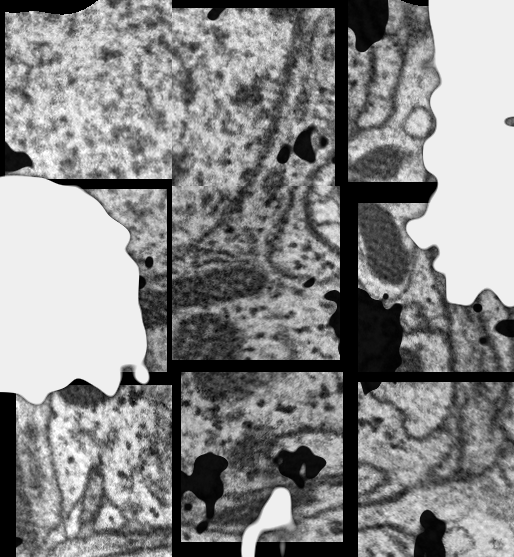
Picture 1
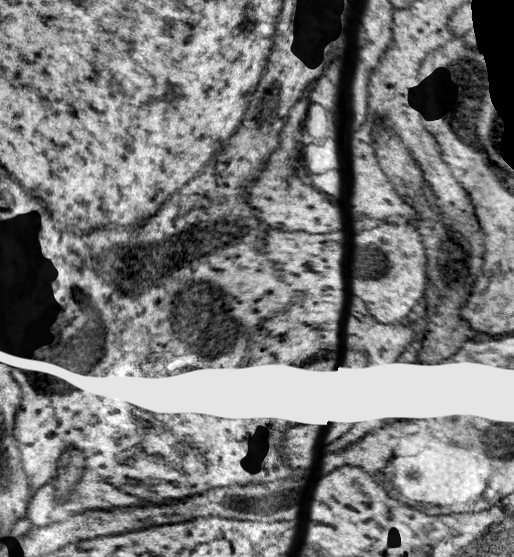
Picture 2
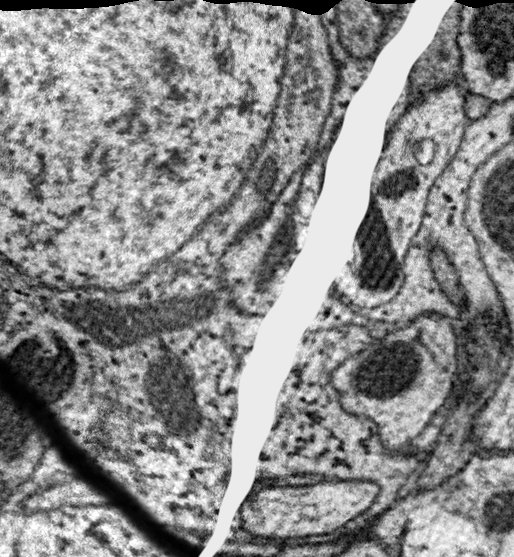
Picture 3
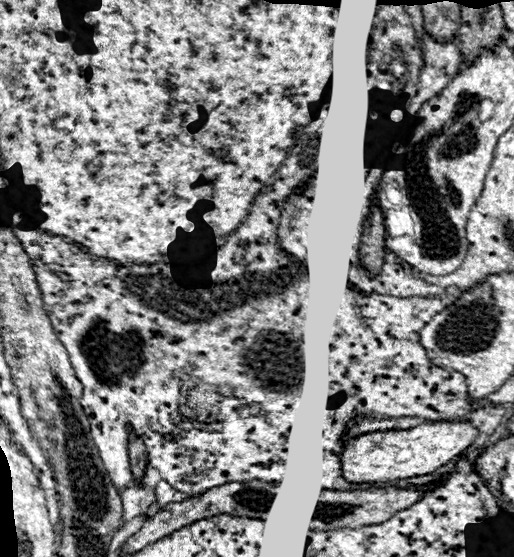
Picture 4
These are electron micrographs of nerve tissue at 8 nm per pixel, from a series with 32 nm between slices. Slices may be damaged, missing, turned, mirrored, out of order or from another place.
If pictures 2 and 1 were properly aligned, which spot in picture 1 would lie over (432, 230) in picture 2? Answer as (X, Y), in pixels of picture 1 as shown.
(464, 336)

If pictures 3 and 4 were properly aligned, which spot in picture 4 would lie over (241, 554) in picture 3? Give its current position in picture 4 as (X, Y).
(348, 500)

